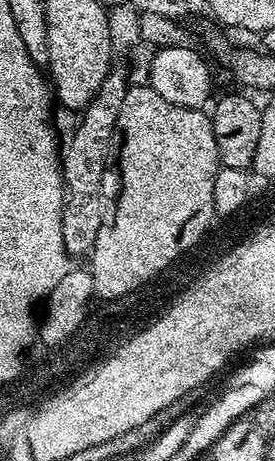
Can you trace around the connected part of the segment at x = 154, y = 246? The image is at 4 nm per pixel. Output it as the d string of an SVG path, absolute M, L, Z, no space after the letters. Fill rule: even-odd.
M146 83L139 84L136 86L128 87L127 93L125 94L125 98L121 102L121 110L117 114L117 126L115 127L115 139L113 141L113 164L119 167L119 194L117 196L117 202L115 204L115 210L110 211L109 214L109 222L105 222L97 234L97 240L93 247L91 247L89 253L89 261L91 260L91 264L89 263L89 271L91 274L91 282L92 282L92 293L96 297L100 296L100 301L108 302L108 301L117 301L122 296L129 295L130 292L140 290L144 287L143 284L147 284L156 279L160 275L166 271L168 267L175 263L180 257L184 257L187 252L190 252L197 244L200 243L212 231L213 223L211 224L211 220L214 221L216 219L215 215L215 207L213 206L213 182L217 182L217 170L221 167L220 160L218 156L218 148L217 148L217 140L214 137L213 126L211 125L210 115L206 111L197 109L197 108L186 108L185 106L173 106L173 102L165 102L165 98L161 98L161 94L157 94L157 90L153 90Z

